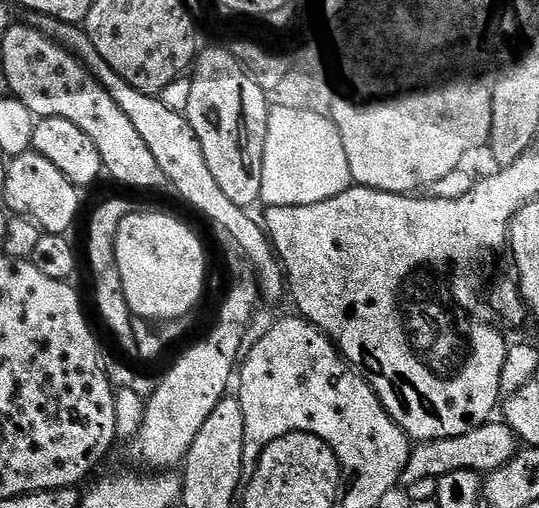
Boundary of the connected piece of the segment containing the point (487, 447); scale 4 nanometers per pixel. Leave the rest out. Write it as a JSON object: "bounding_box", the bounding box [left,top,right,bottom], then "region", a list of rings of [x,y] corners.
{"bounding_box":[401,422,520,483],"region":[[[487,422],[478,428],[468,430],[456,438],[423,440],[415,443],[410,450],[408,466],[404,466],[401,483],[420,482],[420,478],[441,478],[444,474],[456,474],[460,470],[469,470],[479,474],[489,474],[500,470],[520,450],[520,441],[514,431],[505,422]]]}

